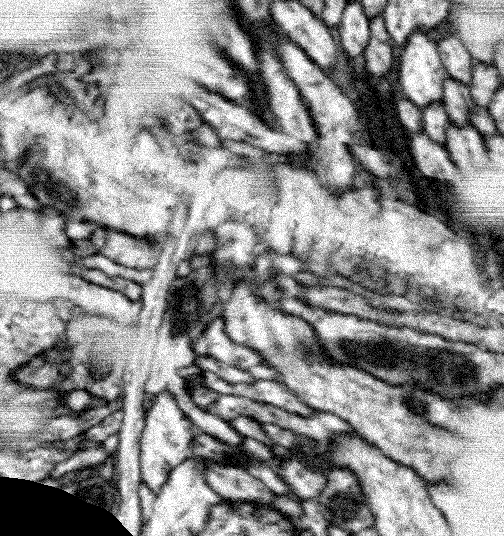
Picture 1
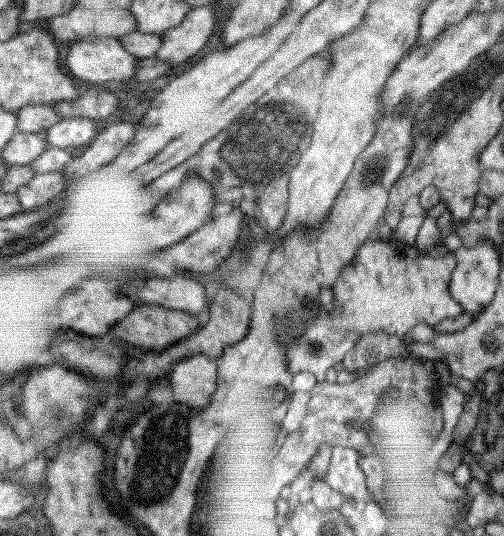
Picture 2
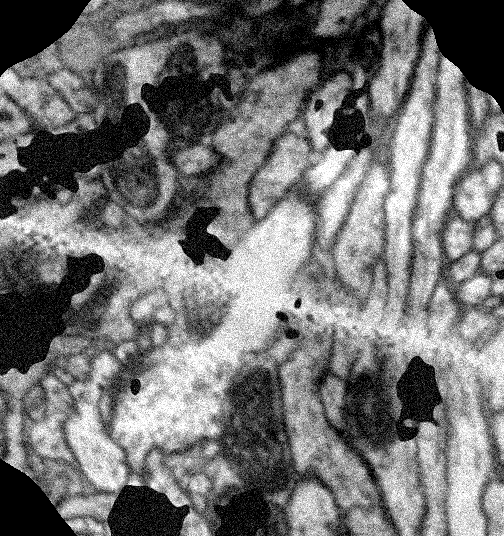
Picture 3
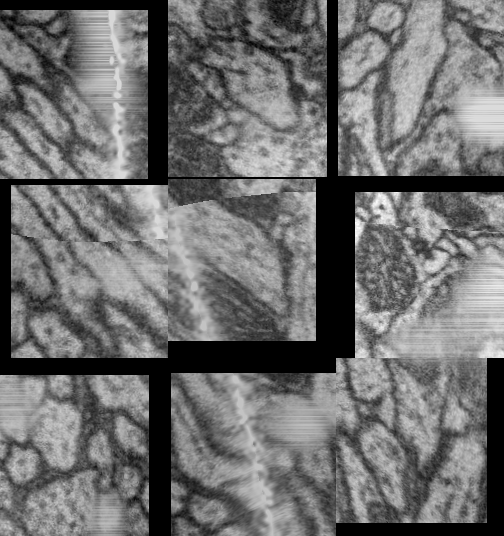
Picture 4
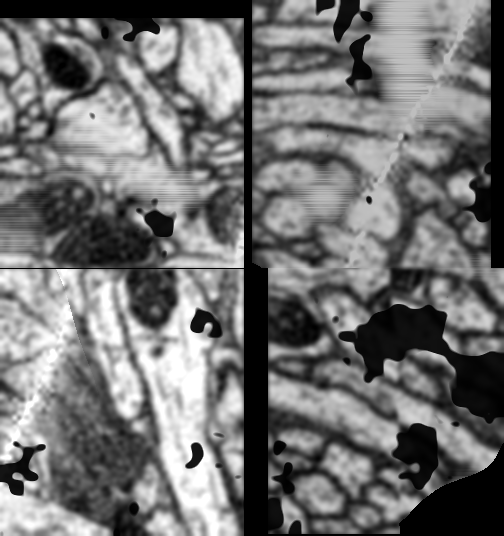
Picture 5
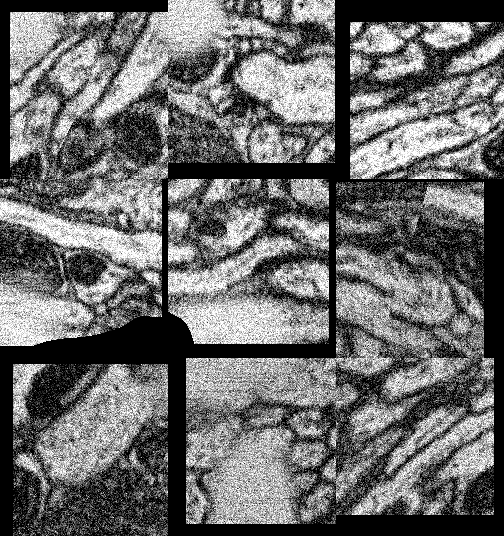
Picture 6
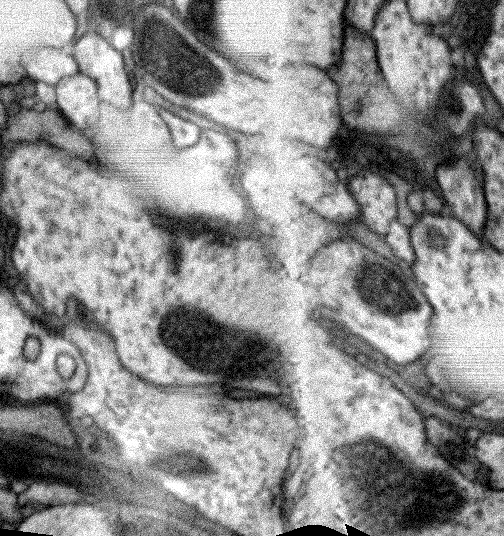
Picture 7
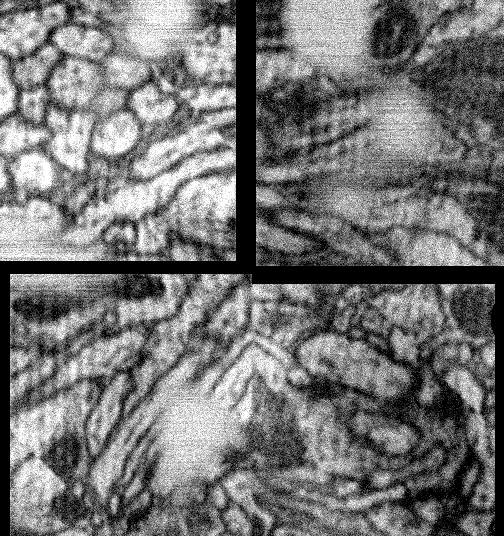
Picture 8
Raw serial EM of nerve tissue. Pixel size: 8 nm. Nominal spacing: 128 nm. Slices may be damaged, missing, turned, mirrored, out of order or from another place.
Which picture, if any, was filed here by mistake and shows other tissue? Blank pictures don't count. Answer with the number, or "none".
7

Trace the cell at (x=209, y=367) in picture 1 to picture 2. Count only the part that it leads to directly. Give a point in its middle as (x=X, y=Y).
(x=456, y=126)

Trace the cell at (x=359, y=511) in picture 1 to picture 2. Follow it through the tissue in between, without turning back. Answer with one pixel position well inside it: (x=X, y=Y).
(x=503, y=153)

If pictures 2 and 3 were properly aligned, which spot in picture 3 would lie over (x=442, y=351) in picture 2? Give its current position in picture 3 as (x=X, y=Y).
(x=88, y=397)

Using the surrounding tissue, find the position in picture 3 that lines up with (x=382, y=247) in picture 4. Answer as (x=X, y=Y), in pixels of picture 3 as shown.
(x=200, y=320)

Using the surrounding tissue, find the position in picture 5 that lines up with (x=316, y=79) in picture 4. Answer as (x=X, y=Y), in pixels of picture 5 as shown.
(x=128, y=95)

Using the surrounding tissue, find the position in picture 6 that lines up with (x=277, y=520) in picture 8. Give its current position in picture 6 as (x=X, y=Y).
(x=68, y=243)

